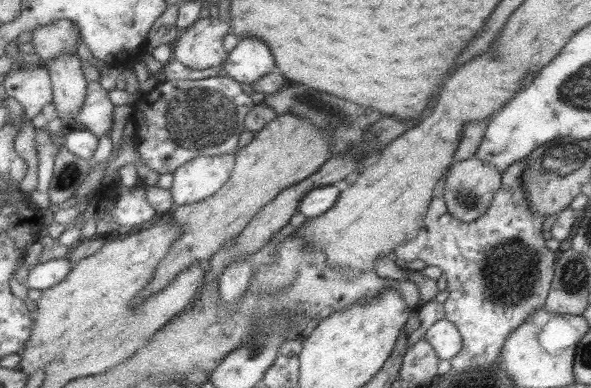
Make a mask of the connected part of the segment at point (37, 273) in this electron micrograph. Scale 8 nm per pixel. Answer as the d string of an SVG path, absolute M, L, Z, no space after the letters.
M51 258L46 263L40 263L33 267L24 281L26 289L43 291L50 289L69 275L72 264L64 258Z

